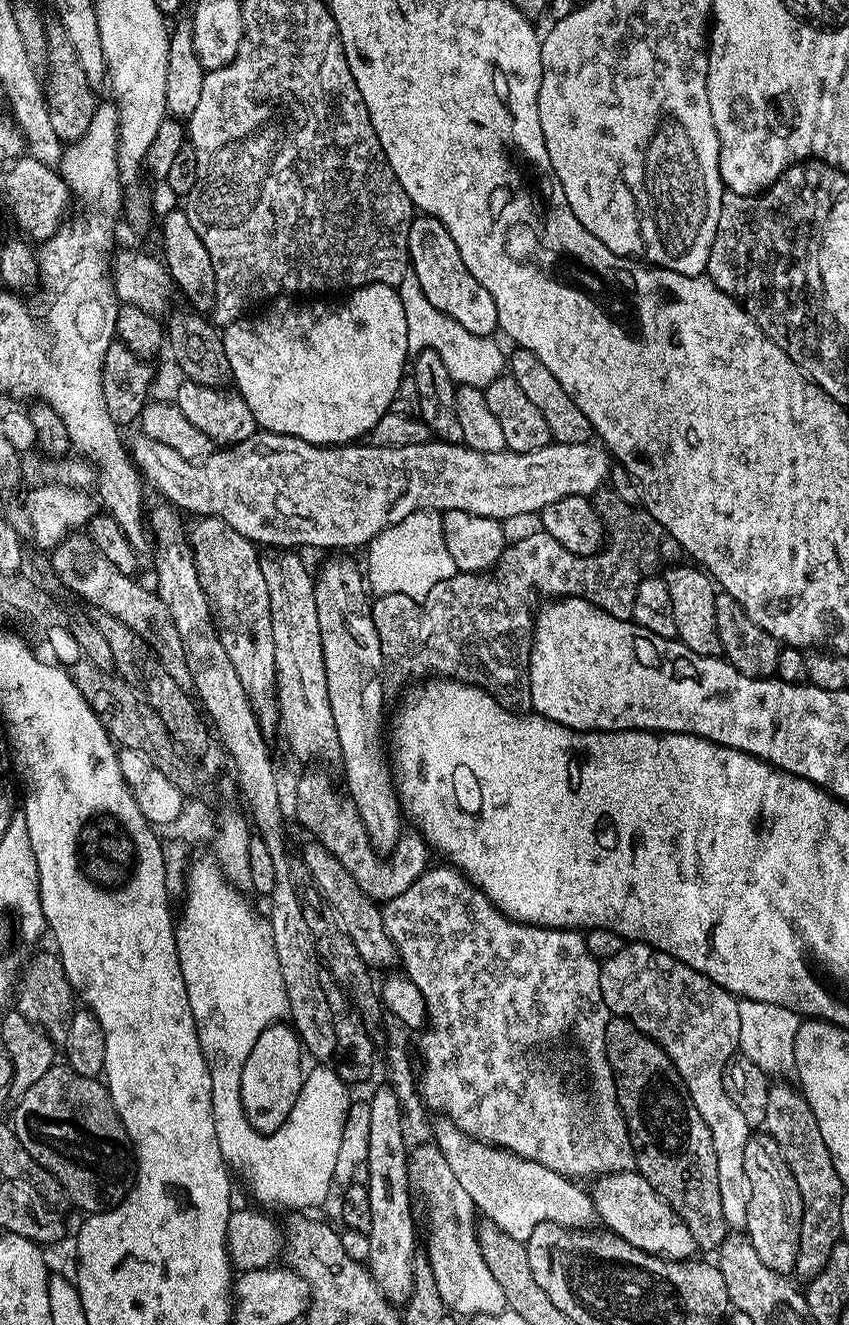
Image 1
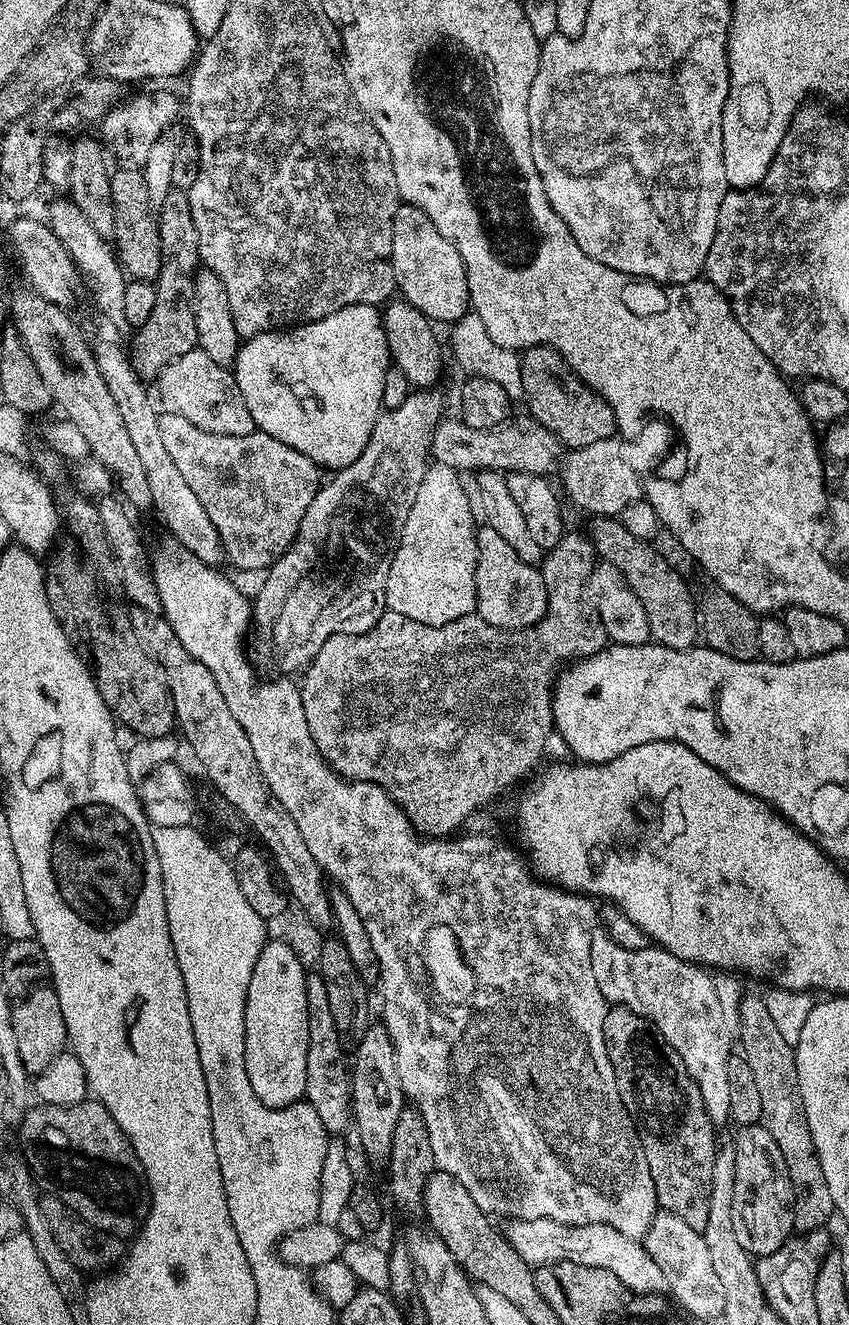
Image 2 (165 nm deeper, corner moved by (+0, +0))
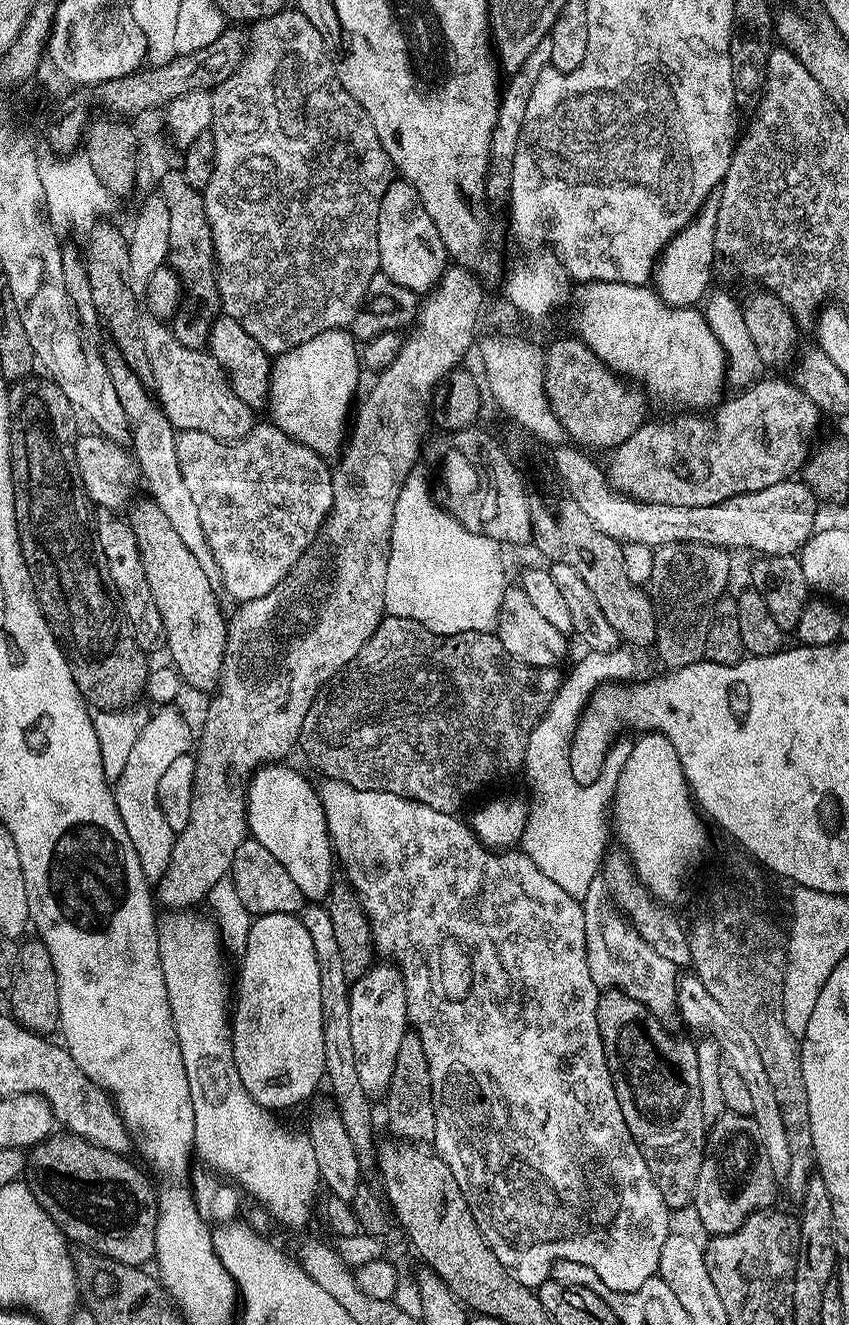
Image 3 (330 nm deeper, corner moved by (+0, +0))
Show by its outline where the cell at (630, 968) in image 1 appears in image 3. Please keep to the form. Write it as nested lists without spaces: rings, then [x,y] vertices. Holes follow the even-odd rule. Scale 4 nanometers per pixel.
[[[603,878],[590,882],[582,903],[586,918],[586,962],[590,966],[590,978],[594,978],[597,988],[617,988],[630,998],[642,1002],[655,1016],[675,1017],[678,983],[676,965],[654,954],[654,950],[642,942],[638,930],[634,930],[634,926],[616,907]]]

